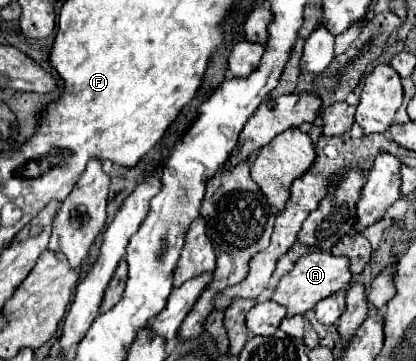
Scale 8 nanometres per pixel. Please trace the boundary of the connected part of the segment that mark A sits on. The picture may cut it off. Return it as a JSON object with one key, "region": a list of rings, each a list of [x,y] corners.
{"region":[[[312,251],[312,253],[304,255],[304,257],[300,257],[296,261],[294,269],[280,279],[280,283],[278,283],[278,287],[276,287],[274,295],[272,295],[272,301],[284,305],[286,311],[288,311],[286,313],[288,317],[306,313],[310,309],[314,309],[318,301],[322,301],[322,299],[338,293],[338,291],[346,291],[352,285],[354,275],[352,275],[348,265],[350,263],[344,257],[336,257],[336,255],[324,253],[324,251]]]}

